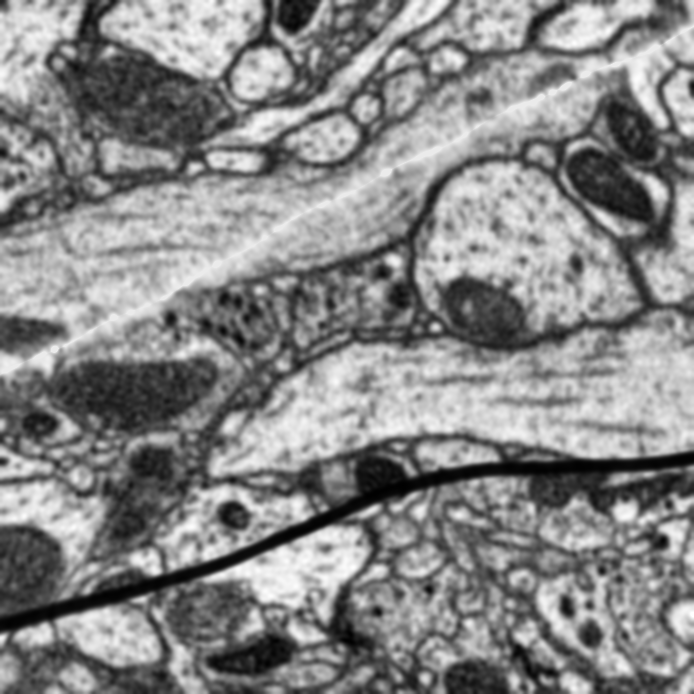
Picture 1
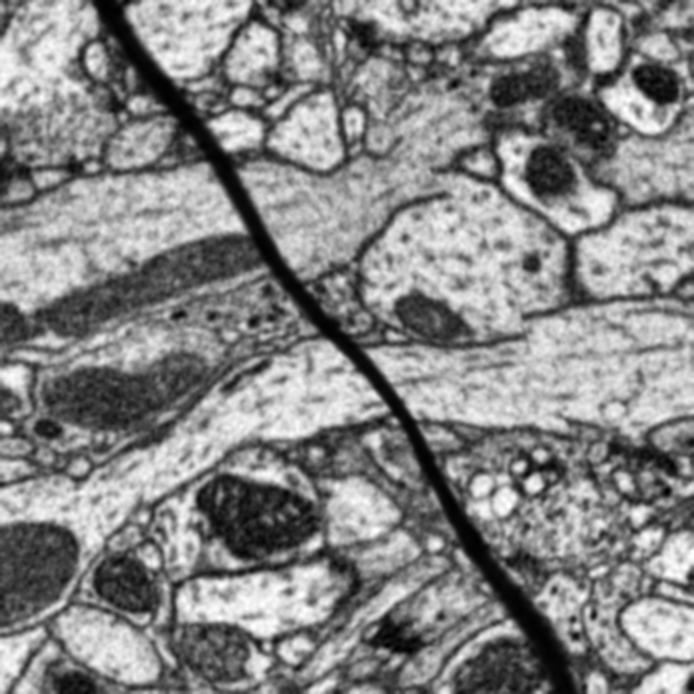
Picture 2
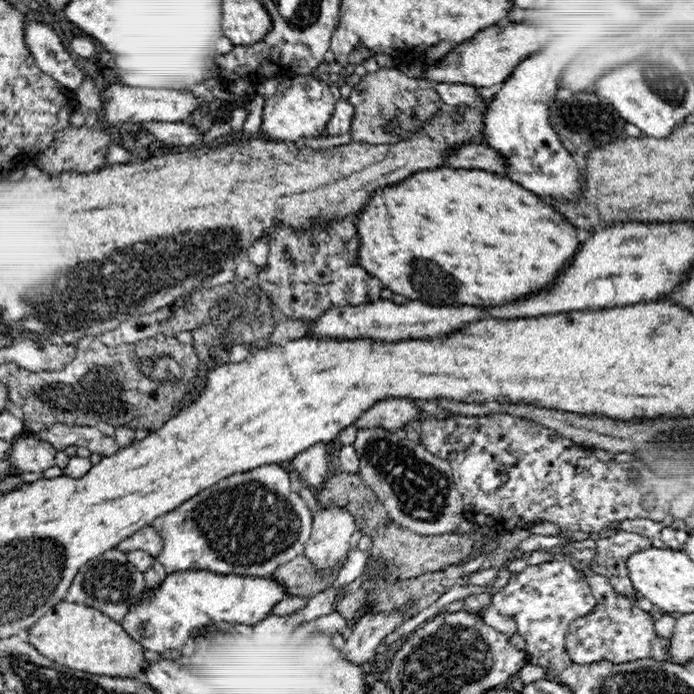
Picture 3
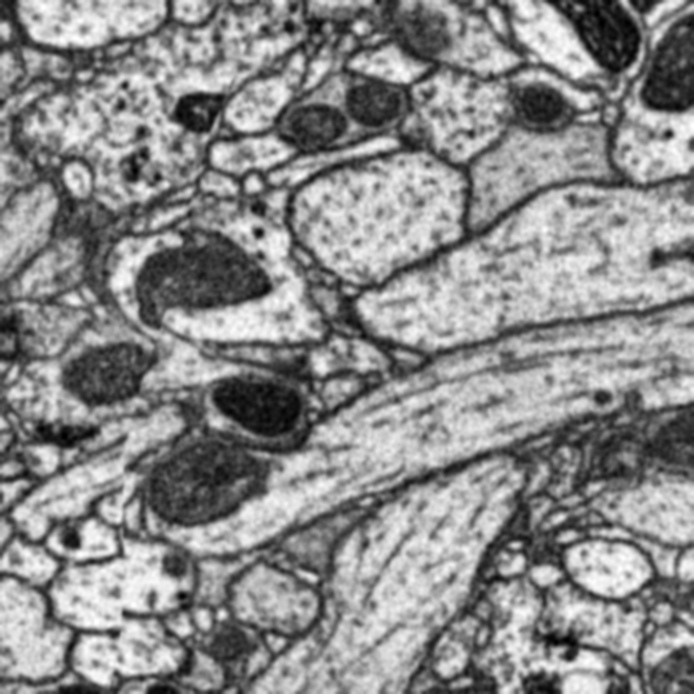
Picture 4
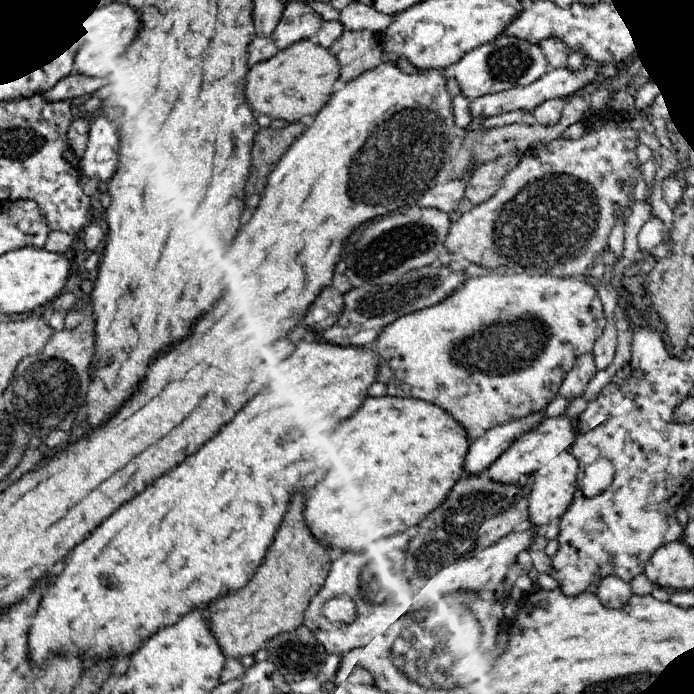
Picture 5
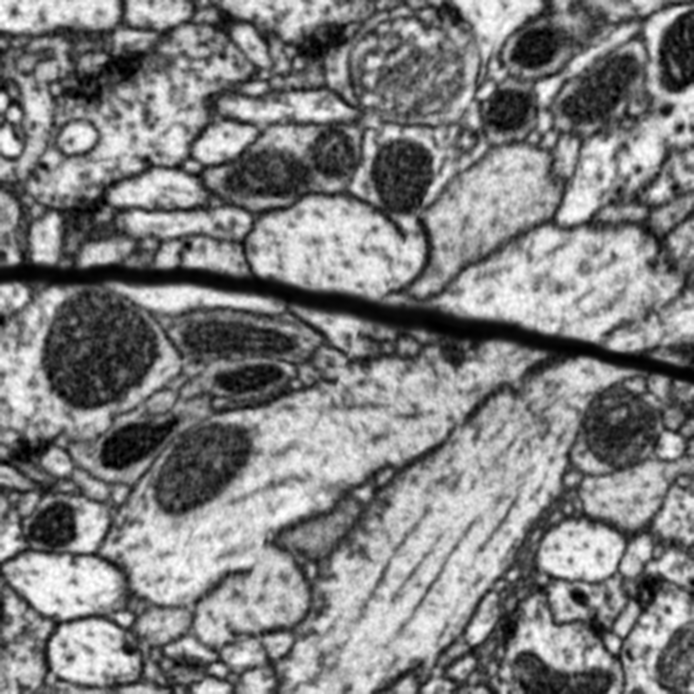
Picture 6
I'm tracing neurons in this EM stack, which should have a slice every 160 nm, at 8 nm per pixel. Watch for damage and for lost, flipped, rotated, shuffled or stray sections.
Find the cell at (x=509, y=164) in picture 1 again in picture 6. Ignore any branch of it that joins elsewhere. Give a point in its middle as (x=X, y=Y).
(x=327, y=257)

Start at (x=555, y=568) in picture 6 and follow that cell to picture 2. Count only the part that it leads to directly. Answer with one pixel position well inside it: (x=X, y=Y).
(x=670, y=631)

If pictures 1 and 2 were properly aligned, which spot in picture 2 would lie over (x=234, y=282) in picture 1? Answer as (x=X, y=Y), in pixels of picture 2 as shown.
(x=270, y=281)

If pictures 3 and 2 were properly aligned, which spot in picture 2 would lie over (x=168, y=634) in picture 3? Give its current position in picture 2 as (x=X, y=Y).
(x=170, y=634)

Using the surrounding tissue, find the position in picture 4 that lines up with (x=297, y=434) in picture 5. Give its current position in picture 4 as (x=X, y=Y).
(x=425, y=296)

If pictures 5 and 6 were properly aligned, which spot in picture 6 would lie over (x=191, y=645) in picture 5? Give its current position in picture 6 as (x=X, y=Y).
(x=611, y=173)

